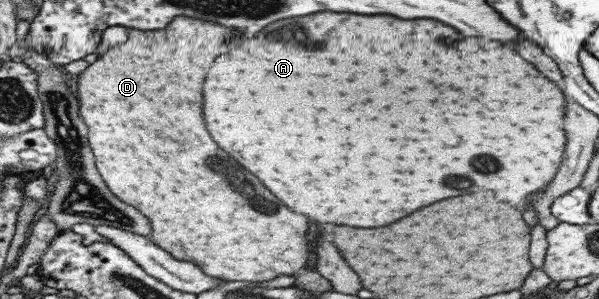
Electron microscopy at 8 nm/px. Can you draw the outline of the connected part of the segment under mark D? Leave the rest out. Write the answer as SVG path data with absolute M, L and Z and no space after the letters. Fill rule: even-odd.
M173 16L173 20L165 28L149 31L127 28L127 42L109 47L102 56L78 74L76 82L78 115L86 126L87 144L94 156L94 165L101 180L121 202L133 206L141 215L147 217L149 227L151 227L148 238L153 244L167 251L175 260L189 261L197 265L201 272L207 276L225 281L229 280L229 282L235 282L235 280L239 280L239 282L267 282L267 280L273 280L277 276L295 276L299 270L303 270L307 266L309 256L311 256L311 240L307 238L309 224L307 224L305 216L299 216L299 214L293 214L291 210L287 210L279 200L275 200L259 184L259 180L255 176L245 172L225 152L221 152L221 148L217 148L217 144L209 138L209 134L205 130L205 124L201 118L201 102L203 102L201 86L203 86L205 74L217 56L229 52L237 44L239 44L239 38L233 30L221 28L217 24L201 22L201 20L191 20L187 16ZM255 186L259 188L257 194L251 192L251 190L255 190ZM263 204L269 204L271 210L261 208Z

